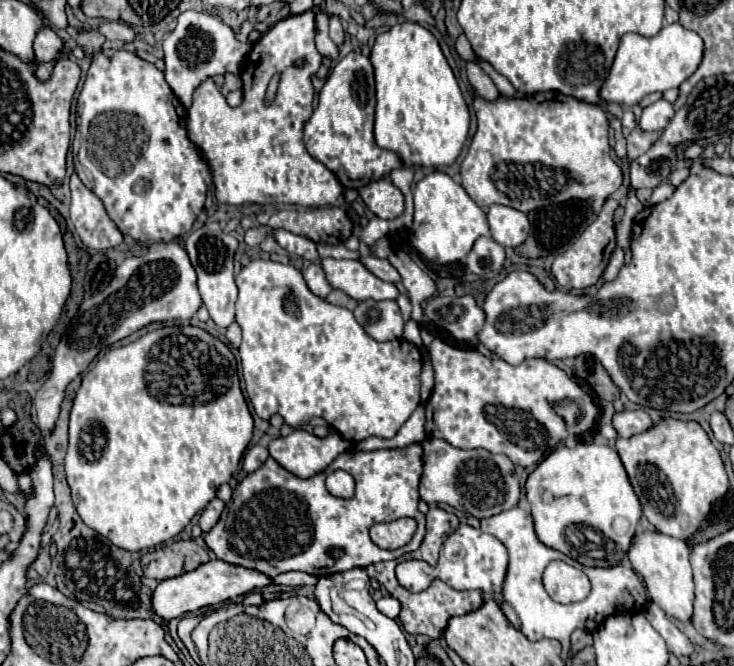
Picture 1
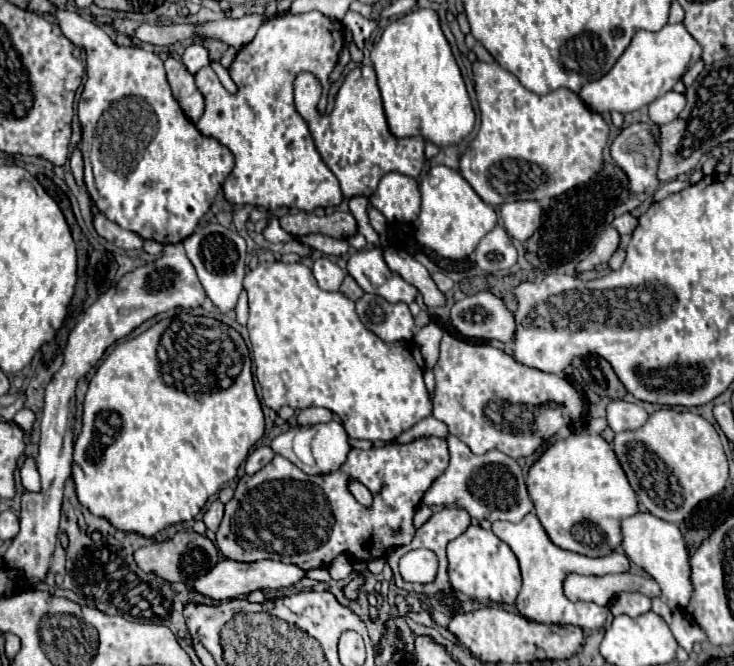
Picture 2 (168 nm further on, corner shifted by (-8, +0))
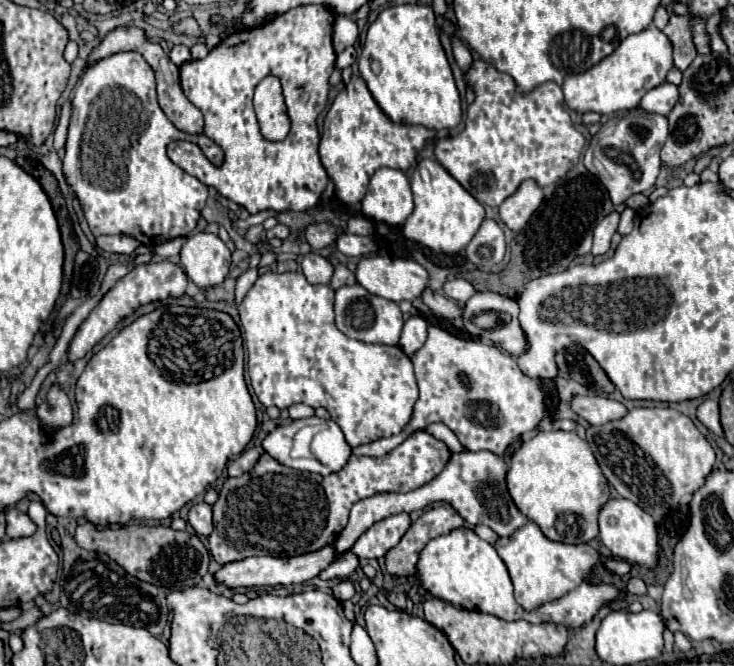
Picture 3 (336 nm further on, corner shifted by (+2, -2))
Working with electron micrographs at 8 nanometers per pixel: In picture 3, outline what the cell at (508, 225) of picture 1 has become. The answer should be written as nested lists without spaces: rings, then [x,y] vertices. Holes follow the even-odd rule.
[[[526,180],[518,190],[516,194],[512,194],[510,198],[506,198],[502,204],[500,204],[500,220],[512,230],[512,232],[520,232],[530,216],[536,212],[536,208],[540,206],[544,198],[544,192],[542,188],[532,182],[532,180]]]

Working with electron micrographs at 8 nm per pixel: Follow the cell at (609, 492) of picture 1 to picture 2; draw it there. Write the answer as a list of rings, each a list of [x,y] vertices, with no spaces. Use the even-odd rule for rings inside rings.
[[[576,432],[550,444],[530,466],[526,488],[550,540],[584,556],[606,556],[622,542],[620,522],[638,512],[638,500],[612,448],[600,434]]]

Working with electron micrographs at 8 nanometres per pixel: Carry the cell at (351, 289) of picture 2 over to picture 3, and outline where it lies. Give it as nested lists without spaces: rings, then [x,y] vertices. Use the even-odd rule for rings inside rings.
[[[338,264],[336,270],[334,270],[334,276],[332,276],[330,288],[332,288],[332,290],[338,290],[338,288],[342,288],[342,286],[354,286],[354,284],[356,284],[354,274],[352,274],[346,266]]]

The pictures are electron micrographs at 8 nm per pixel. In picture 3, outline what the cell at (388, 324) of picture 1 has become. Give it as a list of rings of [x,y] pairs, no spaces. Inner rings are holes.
[[[360,284],[342,286],[340,290],[336,290],[334,312],[336,312],[336,326],[348,338],[370,342],[370,344],[388,344],[388,346],[394,346],[400,340],[404,316],[400,312],[398,304],[396,302],[390,302],[390,300],[384,300],[380,296],[370,294]]]

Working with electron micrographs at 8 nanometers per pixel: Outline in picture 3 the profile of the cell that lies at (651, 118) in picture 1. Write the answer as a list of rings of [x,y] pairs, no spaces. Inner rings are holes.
[[[664,82],[644,94],[640,108],[646,112],[652,112],[652,114],[666,116],[676,106],[676,102],[678,102],[678,88],[674,84]]]

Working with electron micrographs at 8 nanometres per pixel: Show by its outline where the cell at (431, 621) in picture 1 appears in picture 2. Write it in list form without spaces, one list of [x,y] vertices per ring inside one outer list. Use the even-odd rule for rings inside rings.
[[[444,508],[444,510],[440,510],[440,512],[436,512],[436,514],[432,514],[430,516],[430,520],[426,522],[426,524],[422,524],[418,530],[416,530],[416,534],[414,534],[414,538],[412,538],[412,542],[410,544],[406,544],[406,546],[398,546],[398,550],[394,550],[392,554],[388,554],[386,556],[386,562],[390,564],[390,568],[392,568],[392,572],[394,572],[394,578],[396,578],[396,584],[400,586],[400,588],[404,588],[404,590],[416,590],[416,592],[422,592],[424,596],[432,596],[432,594],[436,594],[436,592],[450,592],[450,582],[448,582],[448,560],[446,560],[446,544],[450,542],[450,540],[454,540],[454,538],[458,538],[468,526],[470,526],[470,522],[472,522],[472,518],[470,518],[470,514],[466,512],[466,510],[462,510],[462,508]],[[414,548],[430,548],[436,556],[438,556],[438,574],[436,574],[436,578],[434,578],[434,582],[432,584],[408,584],[408,582],[404,582],[402,580],[402,576],[398,574],[398,560],[406,554],[406,552],[410,552],[410,550],[414,550]]]

